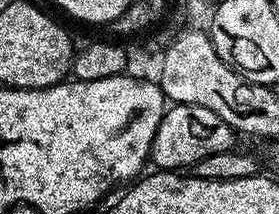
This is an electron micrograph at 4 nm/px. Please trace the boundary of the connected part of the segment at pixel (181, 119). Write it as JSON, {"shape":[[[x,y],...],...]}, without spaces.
{"shape":[[[178,103],[169,106],[165,110],[162,121],[158,125],[158,133],[154,133],[150,163],[151,166],[154,165],[153,168],[161,171],[179,172],[181,169],[192,169],[195,168],[198,161],[202,161],[214,153],[233,150],[234,143],[232,143],[232,138],[234,138],[232,127],[226,125],[226,121],[222,121],[222,117],[218,117],[218,113],[213,113],[211,109],[202,109],[202,105]]]}

